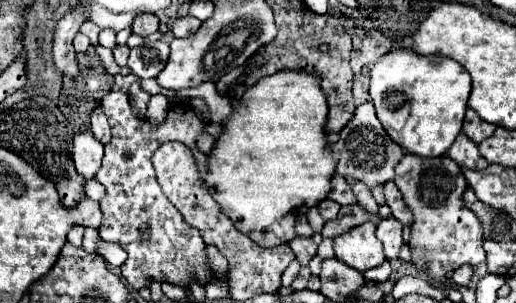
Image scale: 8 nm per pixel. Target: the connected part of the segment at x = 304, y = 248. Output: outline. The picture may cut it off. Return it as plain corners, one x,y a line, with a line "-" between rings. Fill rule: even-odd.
297,236
289,242
289,246
293,248
293,252
295,252
295,256
297,256
297,260
299,260
302,267
308,267
311,256
317,254
317,244
311,238

